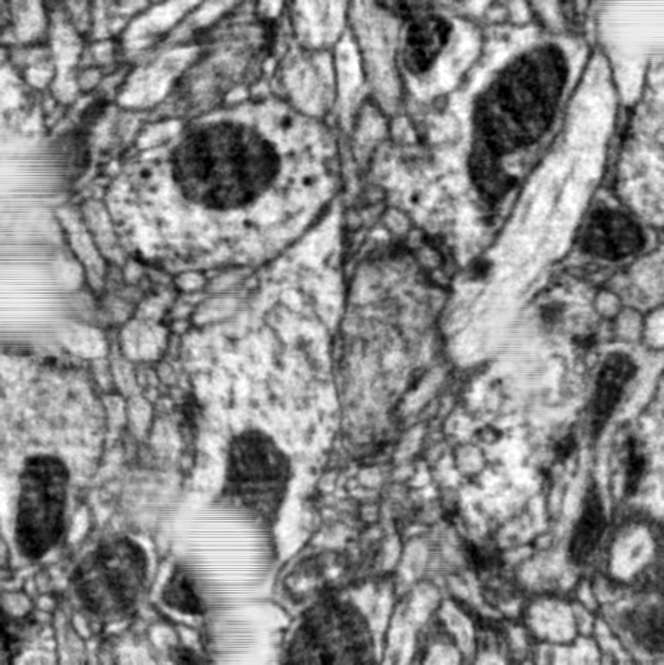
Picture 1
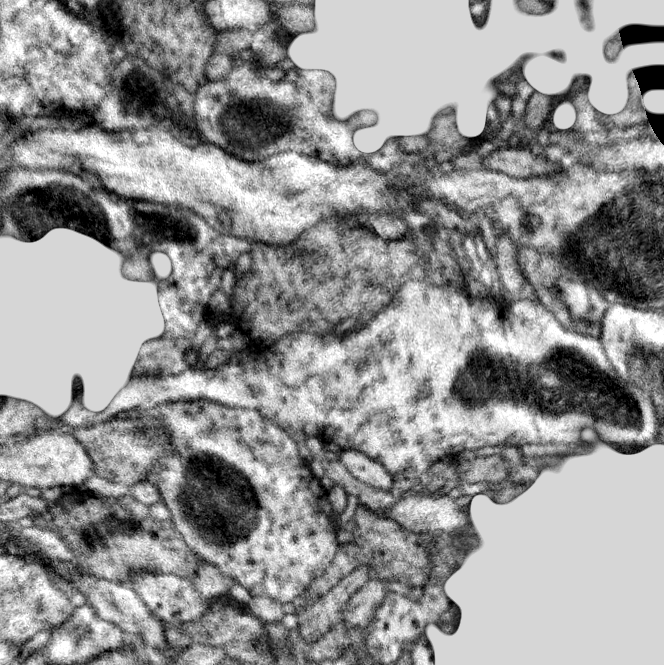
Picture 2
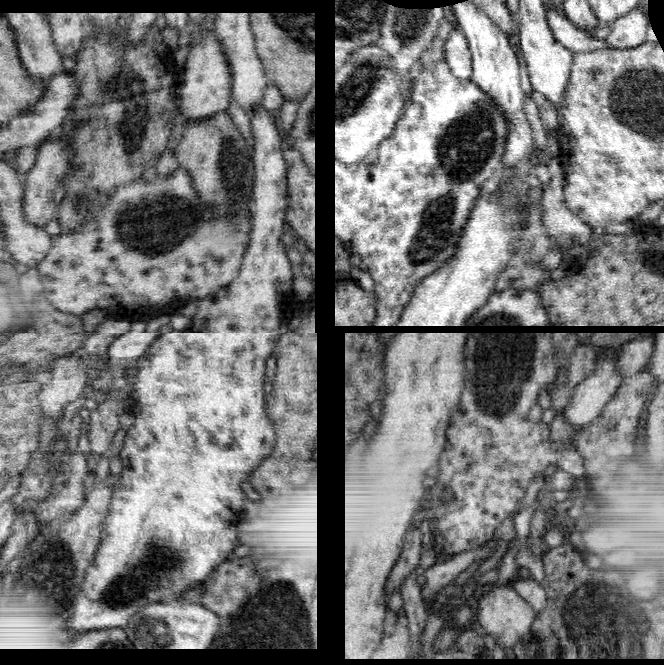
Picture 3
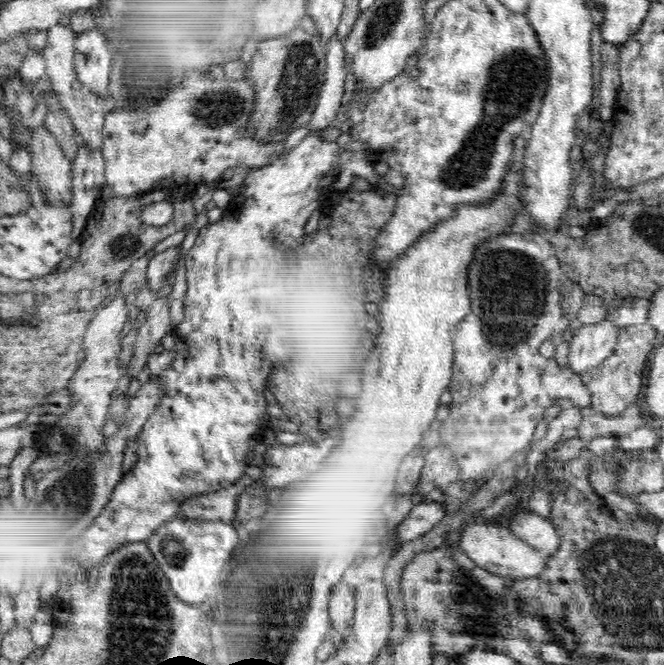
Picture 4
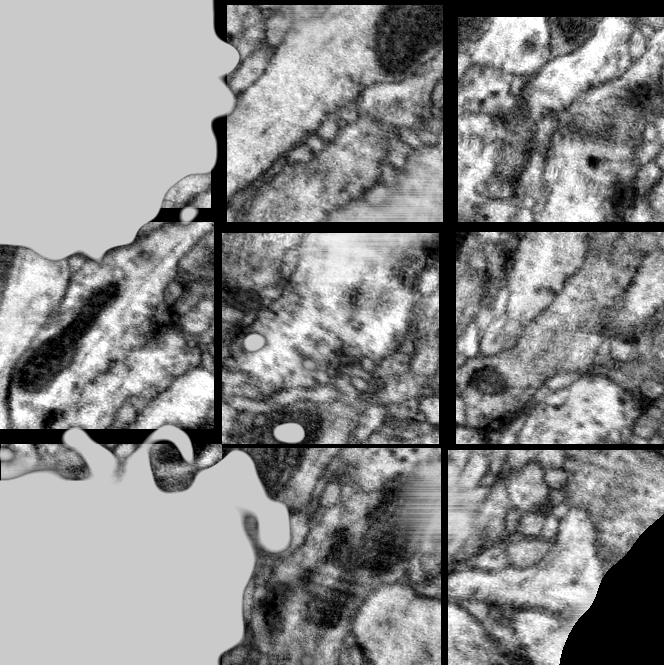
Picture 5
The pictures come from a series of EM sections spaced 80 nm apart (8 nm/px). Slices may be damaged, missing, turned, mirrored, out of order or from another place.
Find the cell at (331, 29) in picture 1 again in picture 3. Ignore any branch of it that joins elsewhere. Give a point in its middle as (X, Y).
(207, 79)

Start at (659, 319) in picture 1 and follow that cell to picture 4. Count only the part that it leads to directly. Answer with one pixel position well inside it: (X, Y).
(594, 345)

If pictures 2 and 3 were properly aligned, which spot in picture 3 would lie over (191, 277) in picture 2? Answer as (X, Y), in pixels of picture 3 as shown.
(381, 237)

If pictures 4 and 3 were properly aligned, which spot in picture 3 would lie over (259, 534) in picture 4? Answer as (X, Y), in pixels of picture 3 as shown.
(240, 617)

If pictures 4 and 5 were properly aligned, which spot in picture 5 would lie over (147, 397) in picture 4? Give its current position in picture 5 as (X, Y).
(508, 217)

